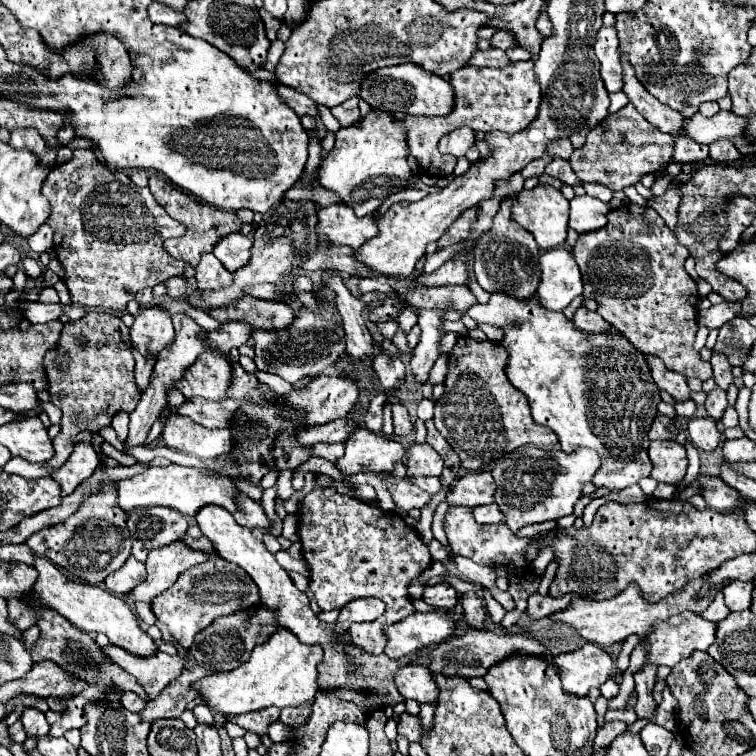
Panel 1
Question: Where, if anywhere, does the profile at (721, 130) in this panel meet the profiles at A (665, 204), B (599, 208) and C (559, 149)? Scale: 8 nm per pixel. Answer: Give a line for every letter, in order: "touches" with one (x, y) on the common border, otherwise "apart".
A: apart
B: apart
C: apart

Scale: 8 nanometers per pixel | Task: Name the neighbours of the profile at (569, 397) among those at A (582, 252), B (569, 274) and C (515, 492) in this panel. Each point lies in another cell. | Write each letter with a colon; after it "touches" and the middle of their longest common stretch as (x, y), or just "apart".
A: touches (629, 341)
B: touches (544, 307)
C: touches (588, 448)

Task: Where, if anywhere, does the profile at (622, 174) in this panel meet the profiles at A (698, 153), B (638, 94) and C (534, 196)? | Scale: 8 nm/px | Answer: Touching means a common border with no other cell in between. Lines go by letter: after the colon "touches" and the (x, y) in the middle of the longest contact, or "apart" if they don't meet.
A: touches (672, 148)
B: touches (649, 122)
C: apart

